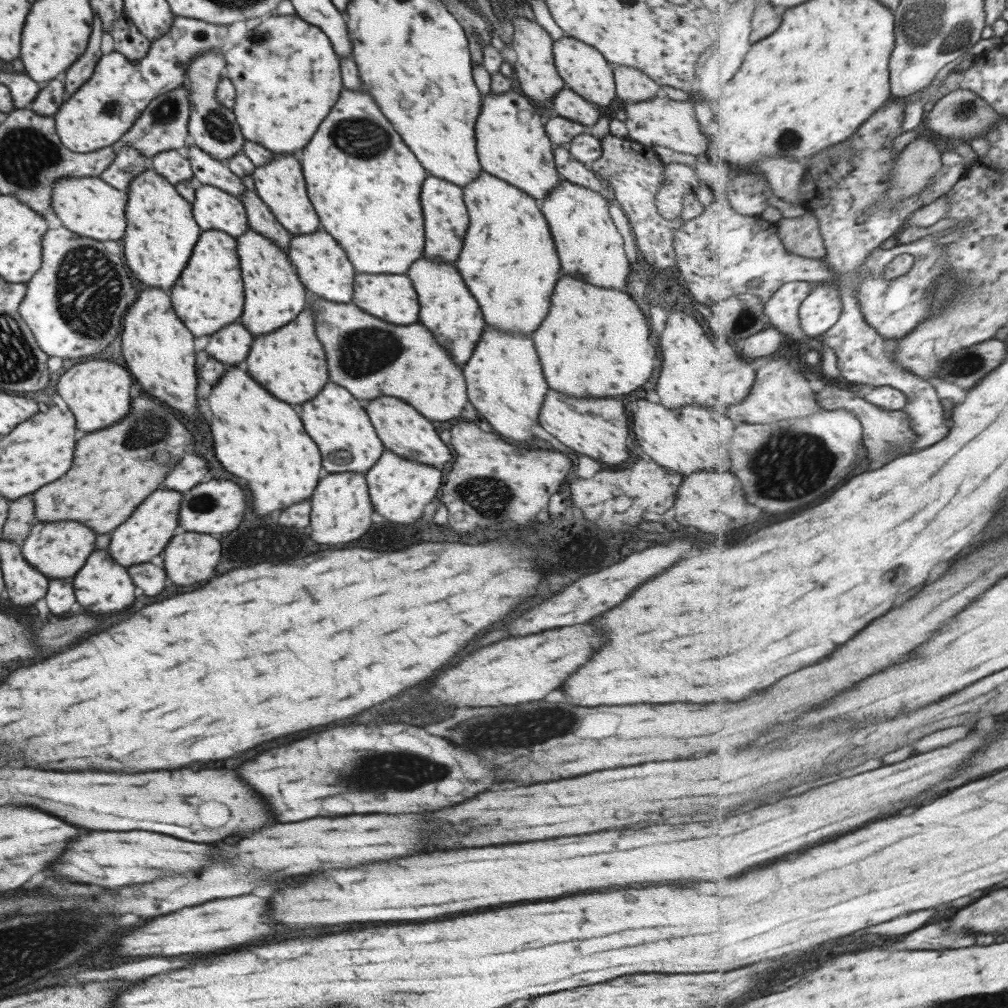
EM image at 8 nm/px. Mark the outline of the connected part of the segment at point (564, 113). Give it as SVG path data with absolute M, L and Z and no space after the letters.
M565 86L551 98L549 113L583 124L588 128L599 118L597 108L593 108L590 102L583 100L583 97Z

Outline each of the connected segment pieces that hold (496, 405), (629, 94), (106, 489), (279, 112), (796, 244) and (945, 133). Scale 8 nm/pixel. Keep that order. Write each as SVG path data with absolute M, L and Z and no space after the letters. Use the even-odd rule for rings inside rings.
M485 325L467 364L463 366L471 406L501 438L525 442L533 436L531 426L537 424L537 414L547 392L537 358L527 336L509 336Z
M615 66L613 70L614 94L626 102L649 100L660 95L658 84L655 84L644 72Z
M139 394L131 400L131 412L127 418L77 440L67 474L35 490L33 514L37 516L37 522L45 524L73 520L91 528L95 534L111 532L163 482L189 442L191 434L173 410Z
M295 14L285 16L267 16L259 25L239 40L227 52L225 58L224 76L235 88L235 102L230 109L239 126L244 140L260 144L263 148L275 154L293 154L307 144L315 128L327 116L329 108L335 104L341 90L341 74L339 74L339 58L333 52L331 43L319 28ZM257 34L267 34L259 38Z
M806 209L801 217L781 218L778 223L779 235L789 251L804 258L824 259L827 248L813 210Z
M970 89L953 90L940 98L934 107L924 115L925 124L935 136L939 136L941 141L948 139L948 143L954 140L968 142L973 138L986 137L995 127L995 124L1002 120L1003 115L997 113L982 96Z

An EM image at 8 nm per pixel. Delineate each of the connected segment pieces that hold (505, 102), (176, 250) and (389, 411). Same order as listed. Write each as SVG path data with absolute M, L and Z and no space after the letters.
M516 88L503 93L488 92L481 102L474 130L479 166L539 203L547 192L559 186L561 179L554 167L553 144L547 138L539 108Z
M149 166L145 172L129 180L126 193L126 227L123 236L125 264L143 286L161 288L163 292L169 292L173 282L185 268L201 231L191 214L191 204L177 194L175 185L169 184L163 176L155 174L155 170Z
M377 396L375 400L367 402L364 411L371 420L375 434L388 451L405 460L413 460L417 464L427 464L427 466L437 469L451 460L451 452L439 439L435 428L429 420L425 420L421 414L417 414L411 406L407 406L395 398L389 398L389 396Z

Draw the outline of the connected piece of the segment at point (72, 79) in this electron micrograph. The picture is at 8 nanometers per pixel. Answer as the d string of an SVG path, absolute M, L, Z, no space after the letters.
M94 14L93 30L91 30L91 38L89 38L89 44L87 44L87 50L79 56L77 62L71 64L71 68L65 72L65 96L71 96L93 72L93 66L95 62L98 62L101 56L100 40L102 36L101 20L97 18L97 14Z

